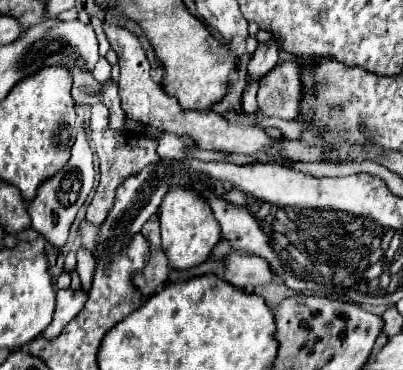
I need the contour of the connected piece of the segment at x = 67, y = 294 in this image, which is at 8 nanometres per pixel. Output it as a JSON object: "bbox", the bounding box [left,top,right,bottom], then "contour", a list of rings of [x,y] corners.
{"bbox":[44,288,88,338],"contour":[[[84,288],[80,290],[56,290],[56,312],[54,312],[54,320],[50,322],[50,326],[44,330],[44,338],[54,338],[62,332],[62,328],[68,324],[68,320],[72,320],[86,304],[88,300],[88,292]]]}

